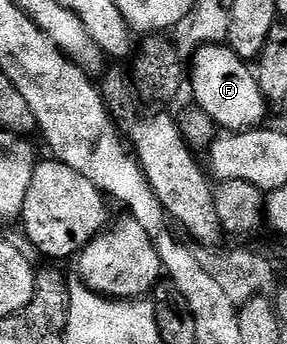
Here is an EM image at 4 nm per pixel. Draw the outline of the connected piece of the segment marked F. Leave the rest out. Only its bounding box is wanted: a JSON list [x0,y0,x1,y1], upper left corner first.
[188,44,268,133]

